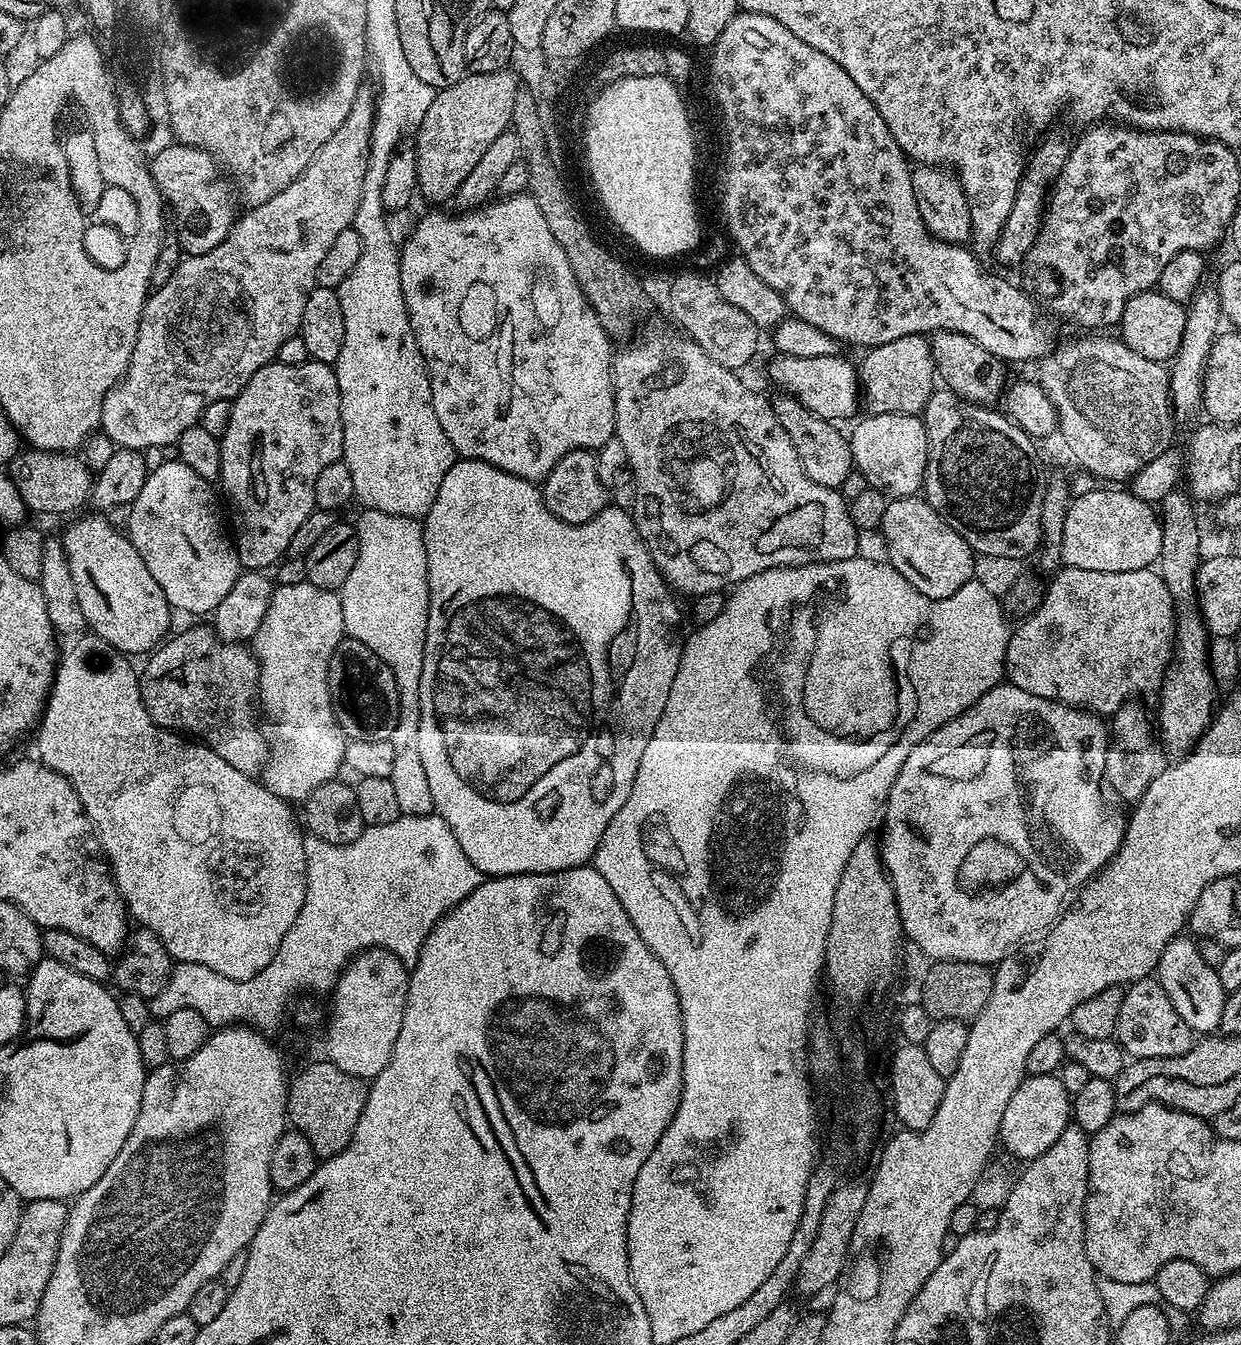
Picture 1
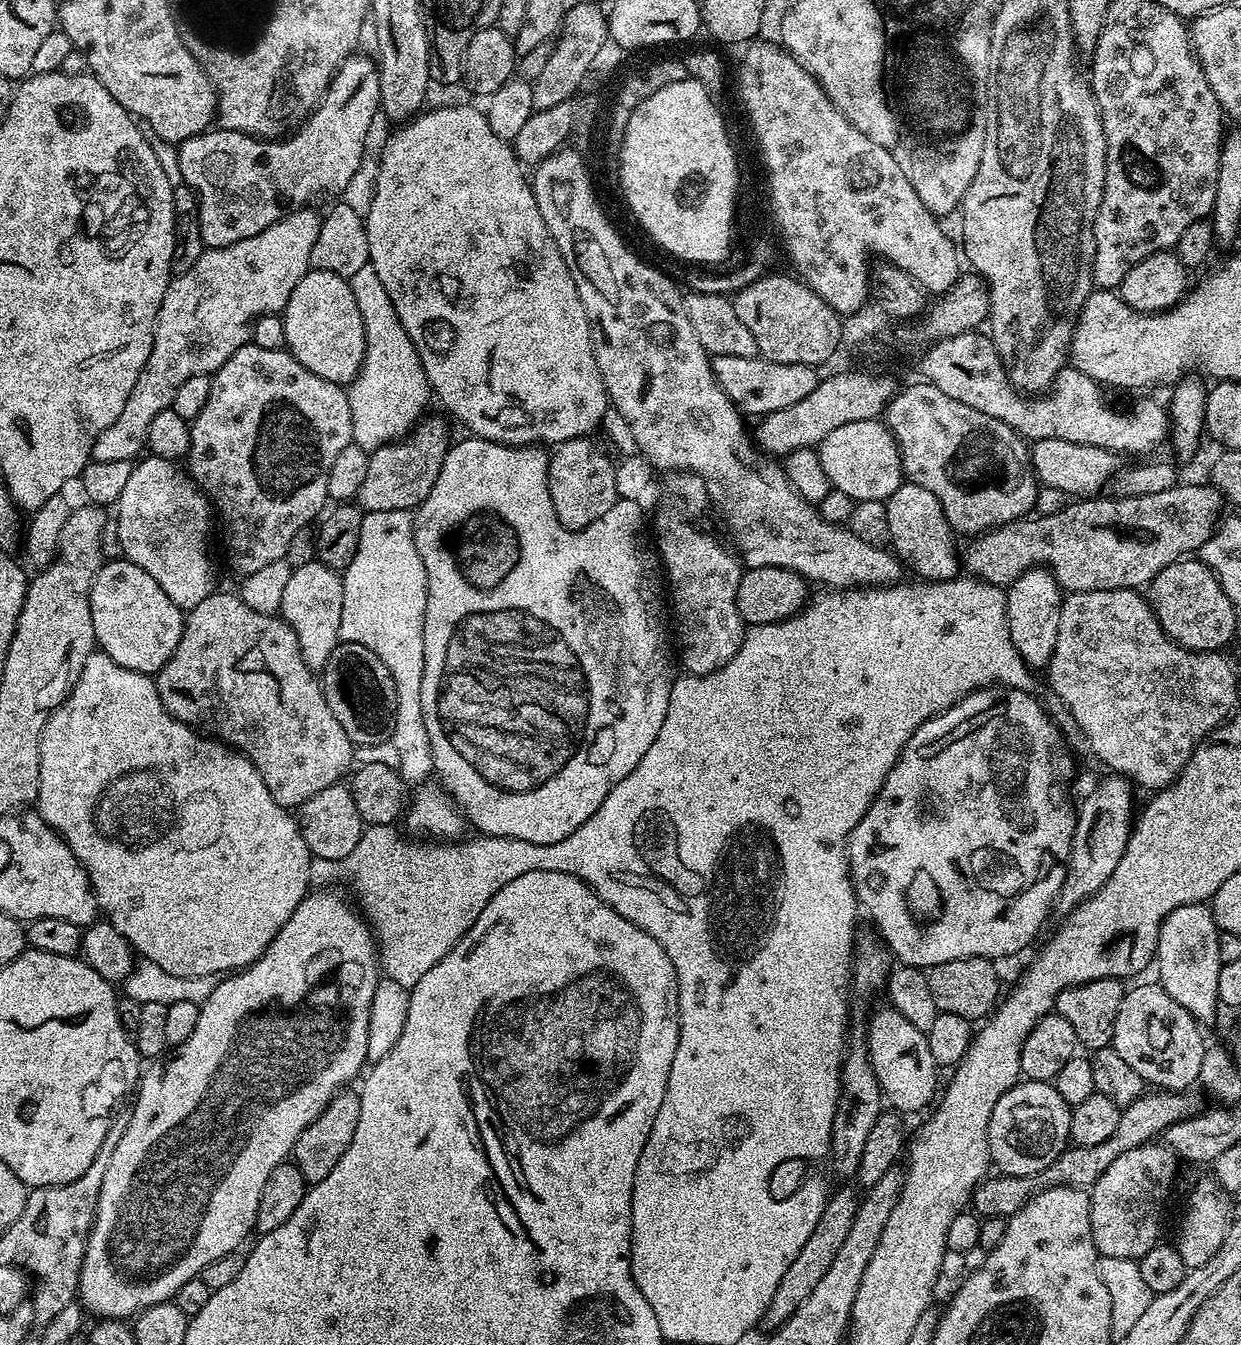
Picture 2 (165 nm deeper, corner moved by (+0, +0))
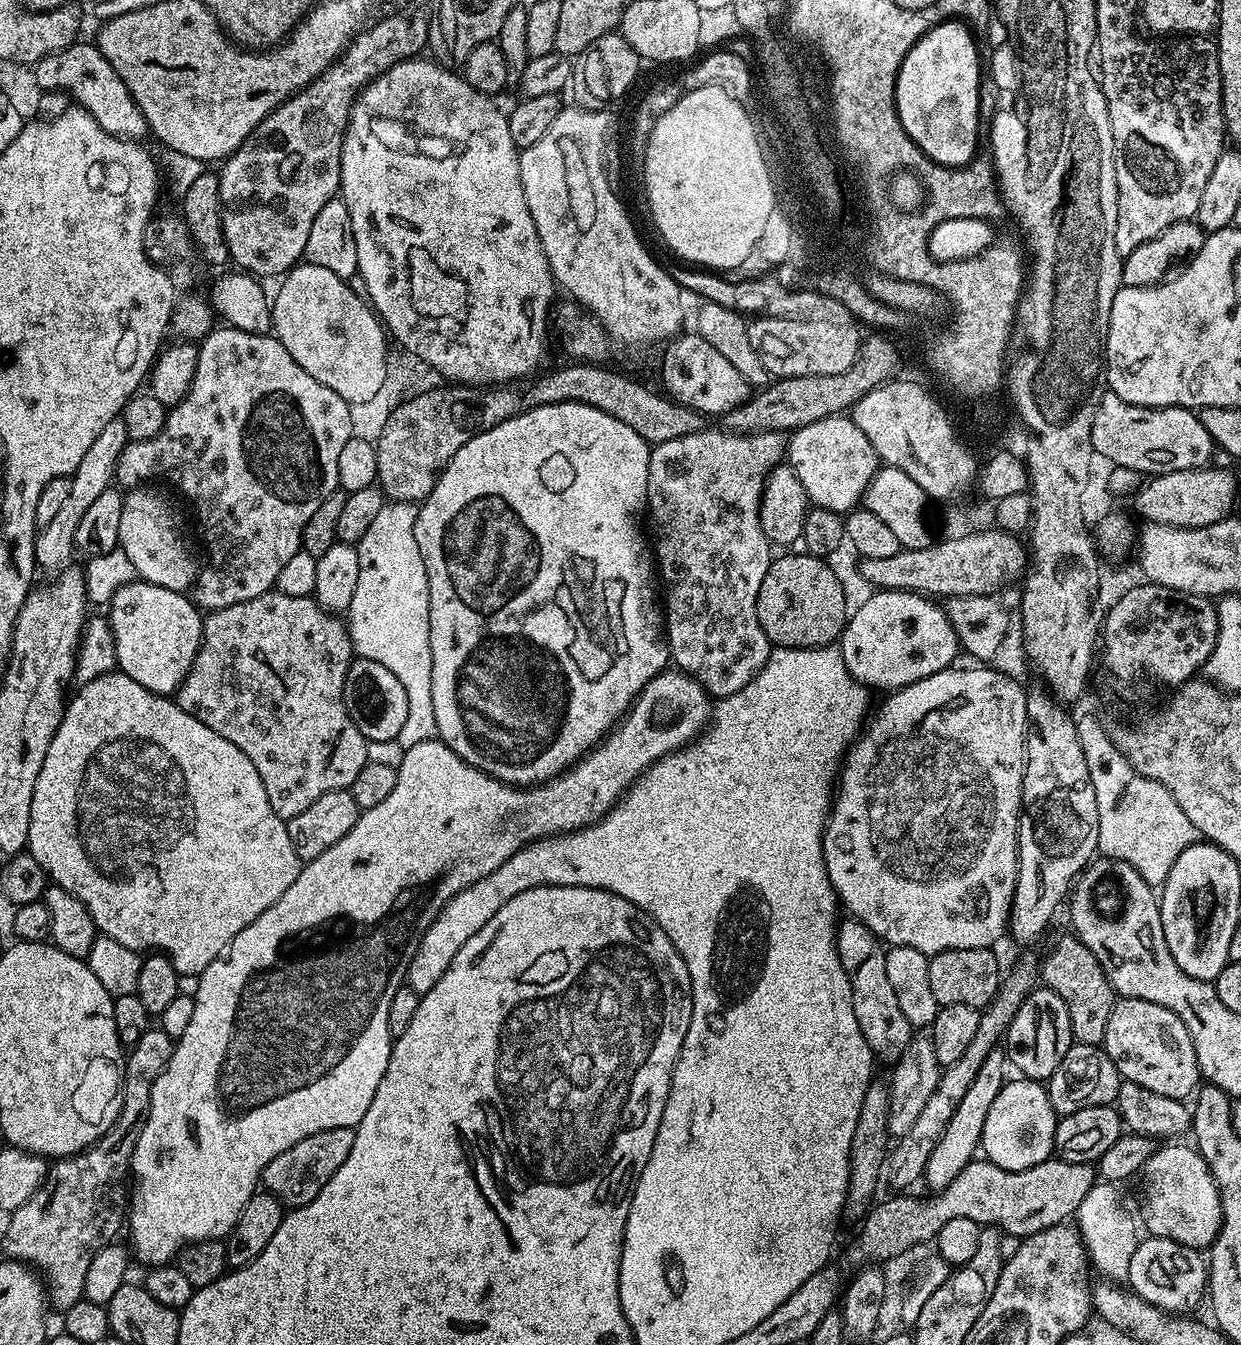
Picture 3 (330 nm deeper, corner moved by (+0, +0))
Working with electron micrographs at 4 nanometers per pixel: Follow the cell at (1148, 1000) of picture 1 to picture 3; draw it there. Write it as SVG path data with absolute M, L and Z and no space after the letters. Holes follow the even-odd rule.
M1138 998L1117 999L1110 1022L1106 1022L1102 1047L1124 1080L1146 1086L1146 1090L1154 1090L1154 1094L1166 1094L1166 1098L1187 1101L1201 1083L1194 1042L1190 1042L1186 1025L1178 1014L1174 1014L1174 1010L1158 1006L1158 1002Z

